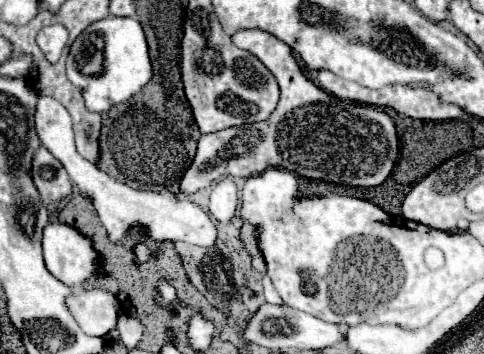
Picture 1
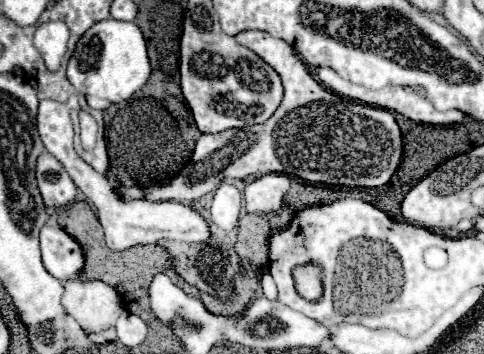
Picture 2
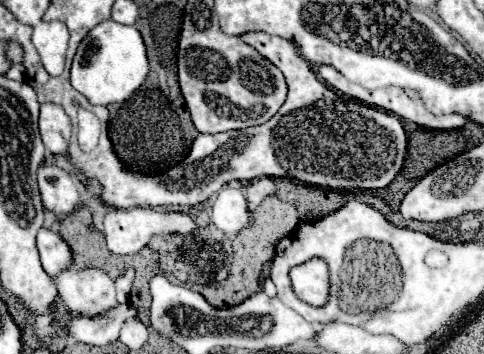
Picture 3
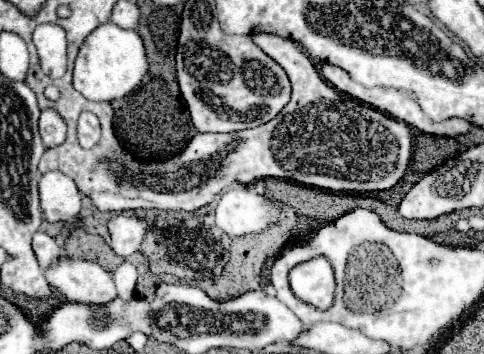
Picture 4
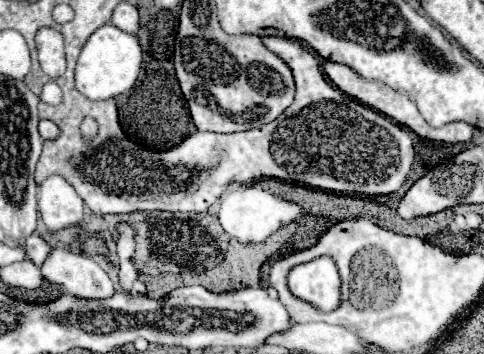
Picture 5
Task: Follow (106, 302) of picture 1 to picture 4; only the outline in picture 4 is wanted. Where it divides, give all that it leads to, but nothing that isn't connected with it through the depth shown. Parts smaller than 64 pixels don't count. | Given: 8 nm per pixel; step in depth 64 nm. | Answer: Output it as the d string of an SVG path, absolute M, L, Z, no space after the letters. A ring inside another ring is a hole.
M60 256L56 264L44 270L50 286L58 288L66 300L86 304L106 304L116 298L116 286L112 274L98 262L84 258Z

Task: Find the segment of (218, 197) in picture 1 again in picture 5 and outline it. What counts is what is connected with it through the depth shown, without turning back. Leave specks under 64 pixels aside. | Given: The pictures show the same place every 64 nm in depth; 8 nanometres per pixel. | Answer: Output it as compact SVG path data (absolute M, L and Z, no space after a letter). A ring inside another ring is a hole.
M260 184L232 192L226 200L222 200L222 206L218 210L218 218L220 218L224 232L228 236L236 238L240 244L264 242L270 234L274 234L282 226L288 226L292 222L300 222L304 216L306 216L304 208L300 208L296 202L282 200L280 196L264 190Z

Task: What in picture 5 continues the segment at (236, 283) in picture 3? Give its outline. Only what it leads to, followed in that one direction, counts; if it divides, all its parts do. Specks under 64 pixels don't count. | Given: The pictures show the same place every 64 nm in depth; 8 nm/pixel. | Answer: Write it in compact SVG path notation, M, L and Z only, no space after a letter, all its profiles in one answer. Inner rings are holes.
M290 224L290 226L280 228L276 234L272 234L270 238L266 238L262 244L244 246L244 244L240 244L238 240L230 240L226 258L222 260L222 264L218 264L216 268L210 270L210 276L202 278L202 284L204 284L208 290L212 290L212 292L226 292L226 290L240 290L240 288L248 288L248 286L258 286L262 264L264 264L274 252L278 252L278 250L294 236L294 232L296 232L296 224Z

